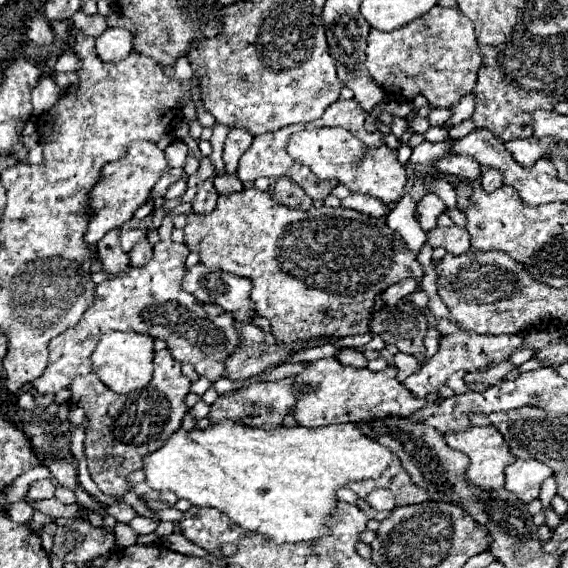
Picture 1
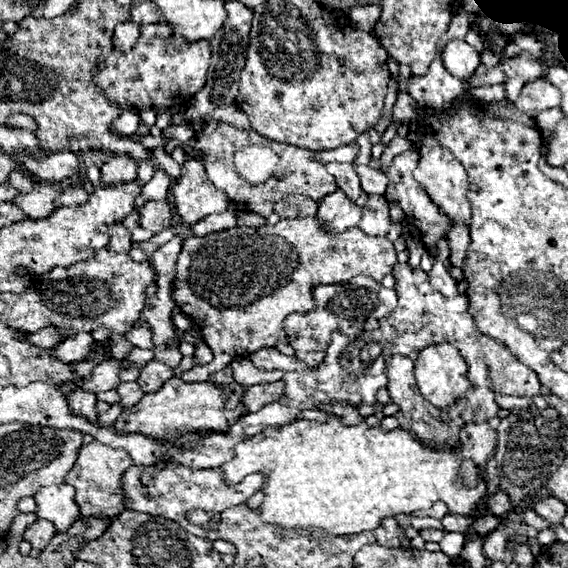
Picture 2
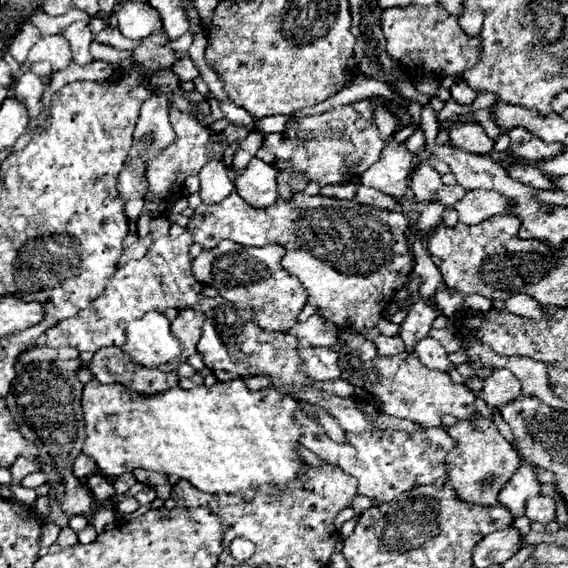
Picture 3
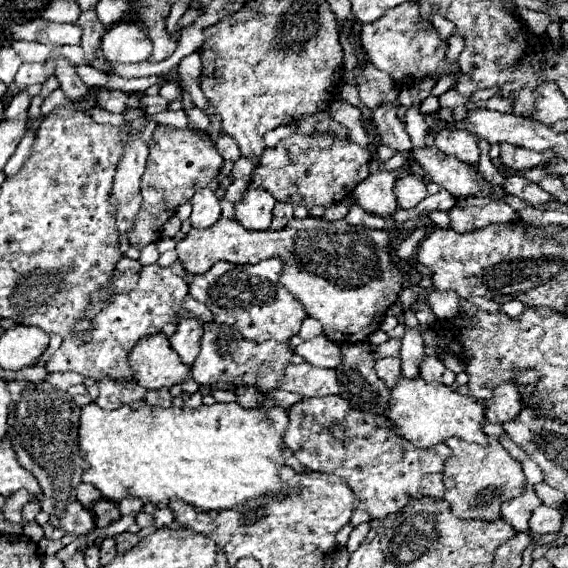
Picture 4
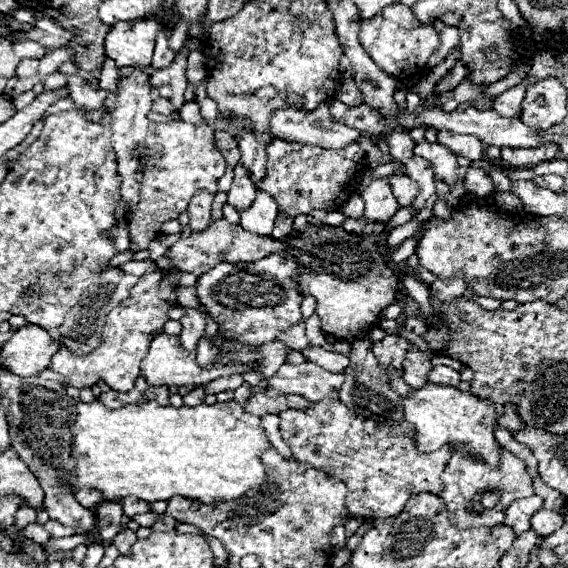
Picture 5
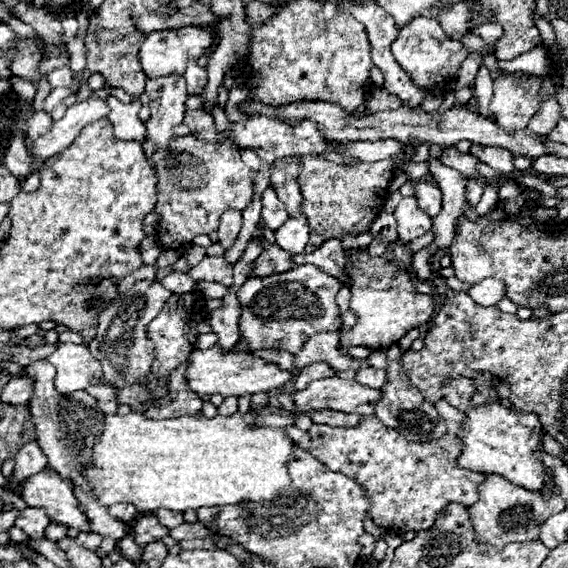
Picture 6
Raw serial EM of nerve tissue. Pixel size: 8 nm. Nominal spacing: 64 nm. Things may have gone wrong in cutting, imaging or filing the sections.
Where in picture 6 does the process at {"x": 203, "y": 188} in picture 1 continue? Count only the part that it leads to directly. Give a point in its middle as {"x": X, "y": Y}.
{"x": 231, "y": 222}

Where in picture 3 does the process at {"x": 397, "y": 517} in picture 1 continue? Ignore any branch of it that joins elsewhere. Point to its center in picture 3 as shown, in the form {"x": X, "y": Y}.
{"x": 407, "y": 548}

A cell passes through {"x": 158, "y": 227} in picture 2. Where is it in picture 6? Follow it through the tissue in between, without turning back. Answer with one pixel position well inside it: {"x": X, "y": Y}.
{"x": 430, "y": 197}

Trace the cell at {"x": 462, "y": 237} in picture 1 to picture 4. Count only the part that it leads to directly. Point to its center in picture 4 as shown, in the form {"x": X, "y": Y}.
{"x": 469, "y": 215}

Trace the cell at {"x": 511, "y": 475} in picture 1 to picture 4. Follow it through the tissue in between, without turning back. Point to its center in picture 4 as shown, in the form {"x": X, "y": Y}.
{"x": 517, "y": 511}

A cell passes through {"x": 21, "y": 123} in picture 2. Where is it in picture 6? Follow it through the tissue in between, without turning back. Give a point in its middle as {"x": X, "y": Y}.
{"x": 567, "y": 133}

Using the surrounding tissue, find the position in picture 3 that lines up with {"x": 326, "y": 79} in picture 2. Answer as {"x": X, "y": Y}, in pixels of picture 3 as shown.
{"x": 267, "y": 46}

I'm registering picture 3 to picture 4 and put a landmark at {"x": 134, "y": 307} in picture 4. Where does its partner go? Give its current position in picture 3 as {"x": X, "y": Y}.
{"x": 140, "y": 283}

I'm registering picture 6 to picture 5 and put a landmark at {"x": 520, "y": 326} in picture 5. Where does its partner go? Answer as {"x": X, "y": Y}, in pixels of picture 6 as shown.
{"x": 552, "y": 339}

